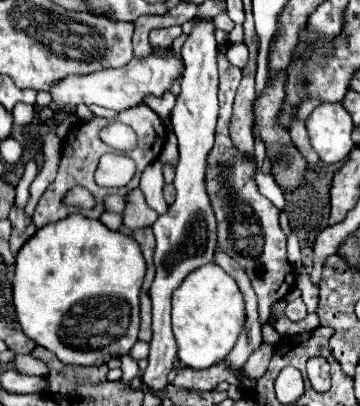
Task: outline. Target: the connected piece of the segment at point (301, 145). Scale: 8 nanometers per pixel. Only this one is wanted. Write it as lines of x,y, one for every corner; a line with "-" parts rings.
294,110
292,126
290,126
290,136
292,136
292,142
296,144
298,152
304,156
306,162
310,162
310,164
318,162
318,154
316,154
316,152
312,150
312,146
310,146
310,140
308,140
308,132
306,132
304,122
296,122
296,110

